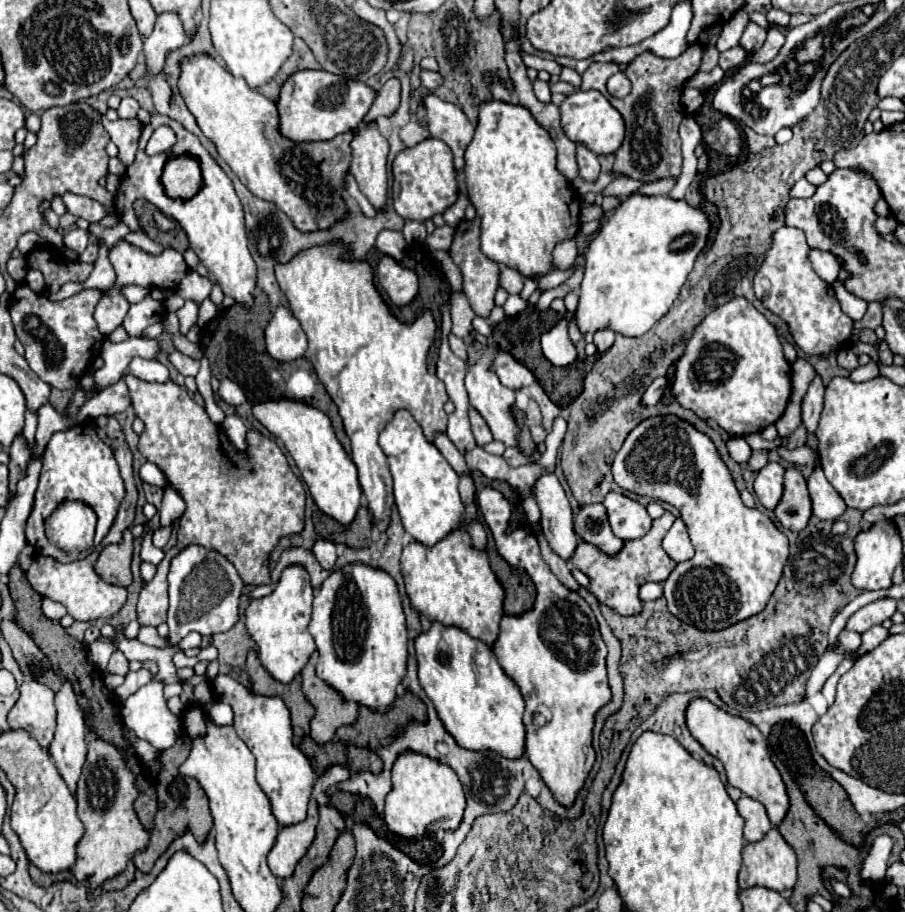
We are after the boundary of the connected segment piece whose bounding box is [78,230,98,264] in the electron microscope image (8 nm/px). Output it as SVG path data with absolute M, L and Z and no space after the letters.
M88 230L88 248L80 254L80 262L90 262L90 264L94 264L96 262L96 258L98 258L98 238Z

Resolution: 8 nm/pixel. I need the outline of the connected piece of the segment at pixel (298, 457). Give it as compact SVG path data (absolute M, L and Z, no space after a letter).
M292 398L254 402L252 414L262 426L266 426L286 446L296 466L300 468L302 478L308 484L316 506L328 516L332 516L334 520L342 524L350 524L360 506L362 488L358 482L356 464L338 442L330 418L322 410Z

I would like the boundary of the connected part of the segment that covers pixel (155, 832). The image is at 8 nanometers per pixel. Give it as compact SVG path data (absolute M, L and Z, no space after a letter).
M180 734L174 746L160 752L162 772L154 778L156 796L158 796L158 812L154 818L154 826L150 830L148 846L134 854L134 864L140 872L148 872L154 866L154 860L168 848L168 842L172 842L172 838L176 838L176 834L182 834L184 828L190 828L192 834L198 838L198 842L202 842L212 828L212 814L210 814L208 798L206 798L204 790L200 788L200 784L194 778L182 778L178 772L178 766L188 758L188 750L190 750L188 736Z

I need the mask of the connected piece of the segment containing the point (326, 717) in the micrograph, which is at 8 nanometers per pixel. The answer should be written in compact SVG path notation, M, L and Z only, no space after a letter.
M314 652L308 664L302 668L302 690L316 708L316 714L310 720L310 736L318 744L324 744L334 738L338 726L352 724L356 720L358 704L346 700L338 690L316 676L316 660L318 652Z

